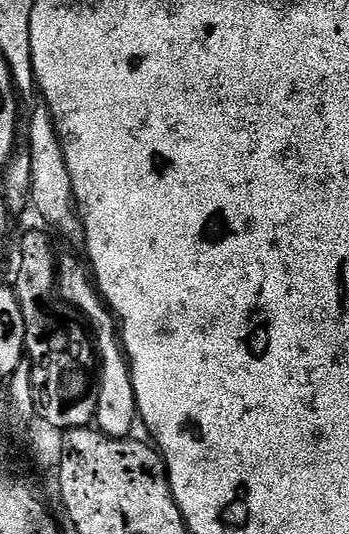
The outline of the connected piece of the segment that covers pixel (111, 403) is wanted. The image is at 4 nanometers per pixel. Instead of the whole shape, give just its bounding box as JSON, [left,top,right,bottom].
[57,256,137,438]

